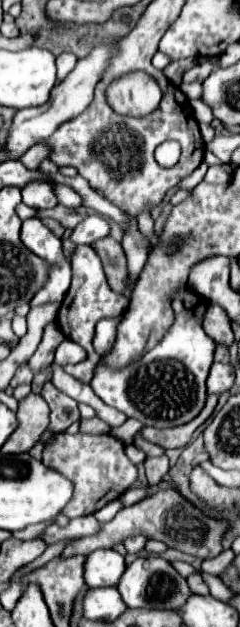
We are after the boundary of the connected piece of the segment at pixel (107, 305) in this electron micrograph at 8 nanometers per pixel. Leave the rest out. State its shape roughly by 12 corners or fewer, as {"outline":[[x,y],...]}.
{"outline":[[76,245],[72,285],[56,325],[88,357],[64,369],[90,383],[100,355],[100,319],[122,315],[128,299],[110,289],[90,245]]}

